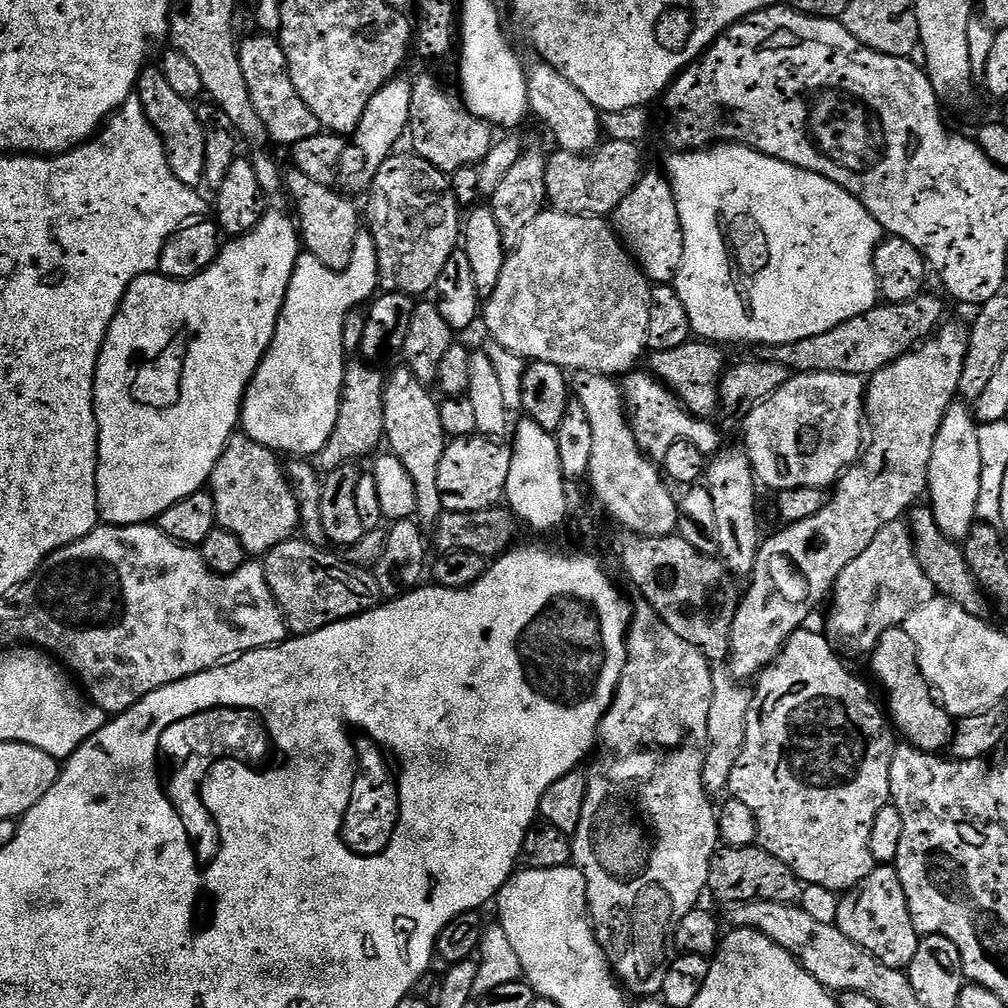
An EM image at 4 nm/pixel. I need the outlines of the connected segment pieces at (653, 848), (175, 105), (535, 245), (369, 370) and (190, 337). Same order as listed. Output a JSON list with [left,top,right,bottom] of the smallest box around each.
[[572,626,720,998],[138,66,206,189],[482,210,651,377],[318,362,384,473],[94,211,302,528]]

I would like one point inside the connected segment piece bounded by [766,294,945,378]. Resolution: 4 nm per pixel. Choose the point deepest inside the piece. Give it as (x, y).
(861, 347)

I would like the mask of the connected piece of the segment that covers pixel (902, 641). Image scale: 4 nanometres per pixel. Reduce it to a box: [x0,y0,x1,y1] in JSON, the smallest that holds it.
[870,626,954,754]

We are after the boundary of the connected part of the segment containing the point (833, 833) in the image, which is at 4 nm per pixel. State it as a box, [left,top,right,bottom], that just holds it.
[727,630,894,894]

